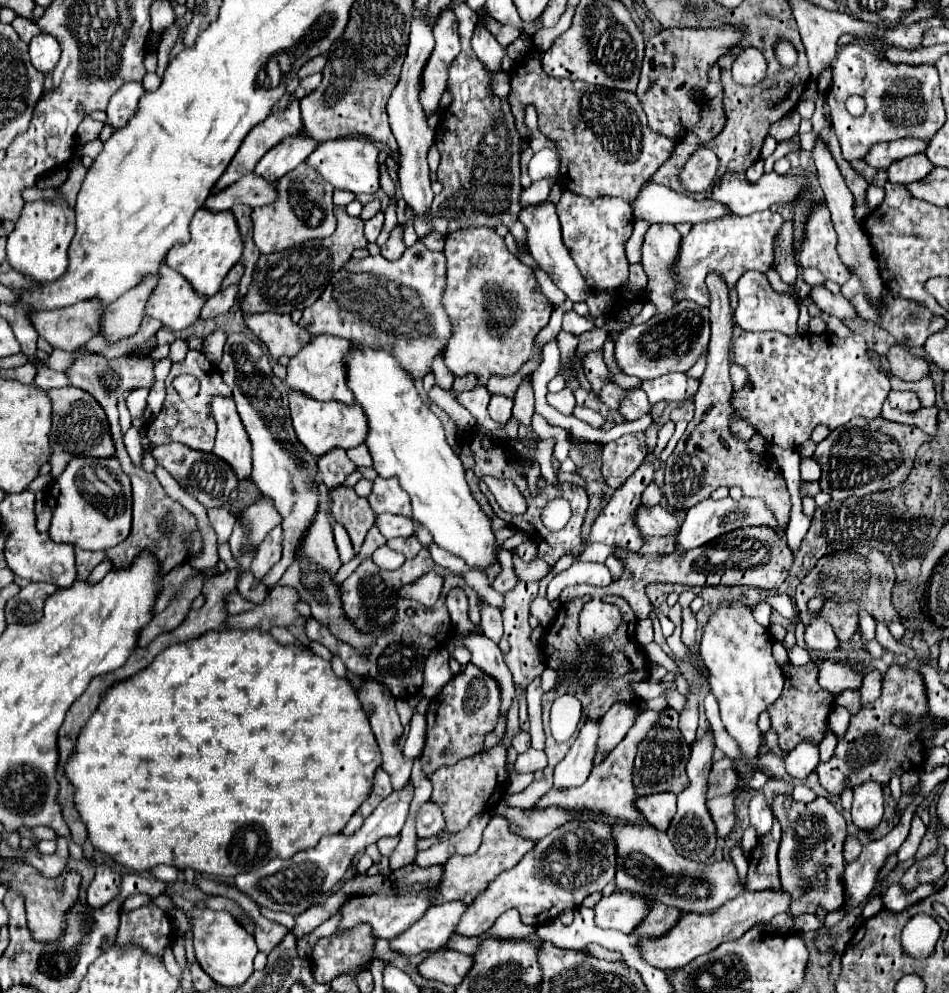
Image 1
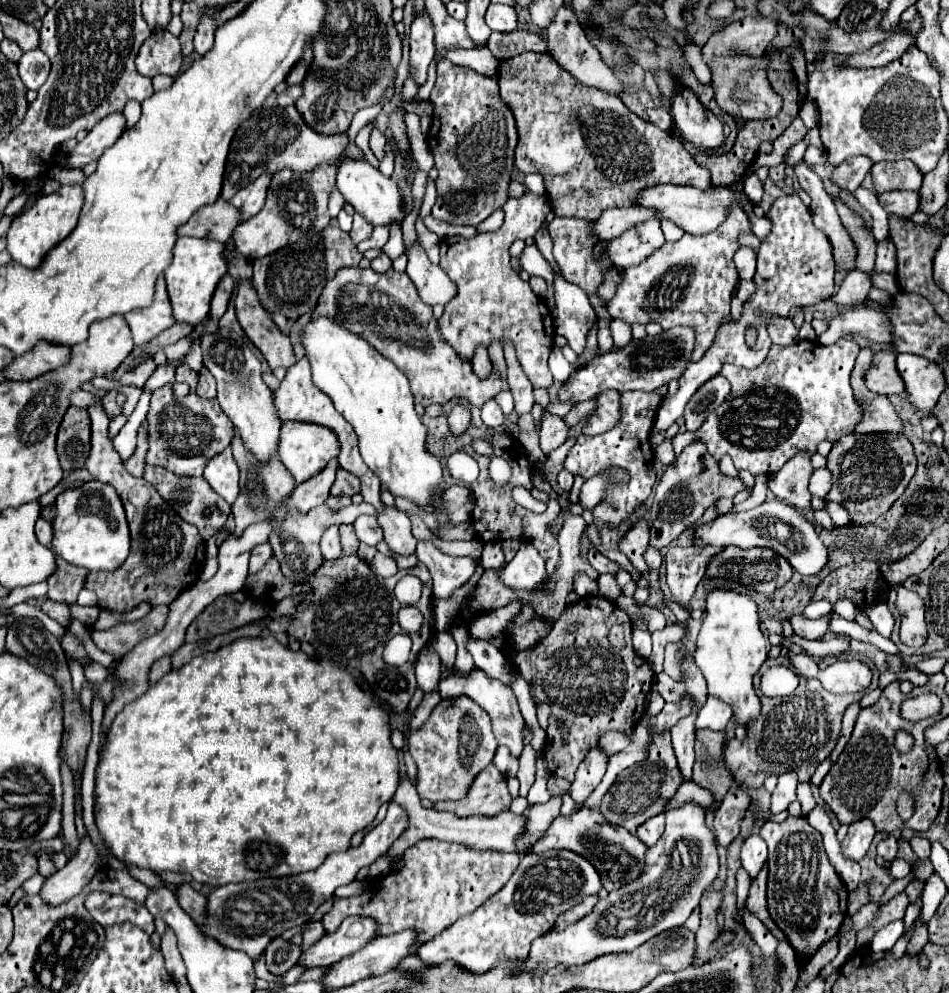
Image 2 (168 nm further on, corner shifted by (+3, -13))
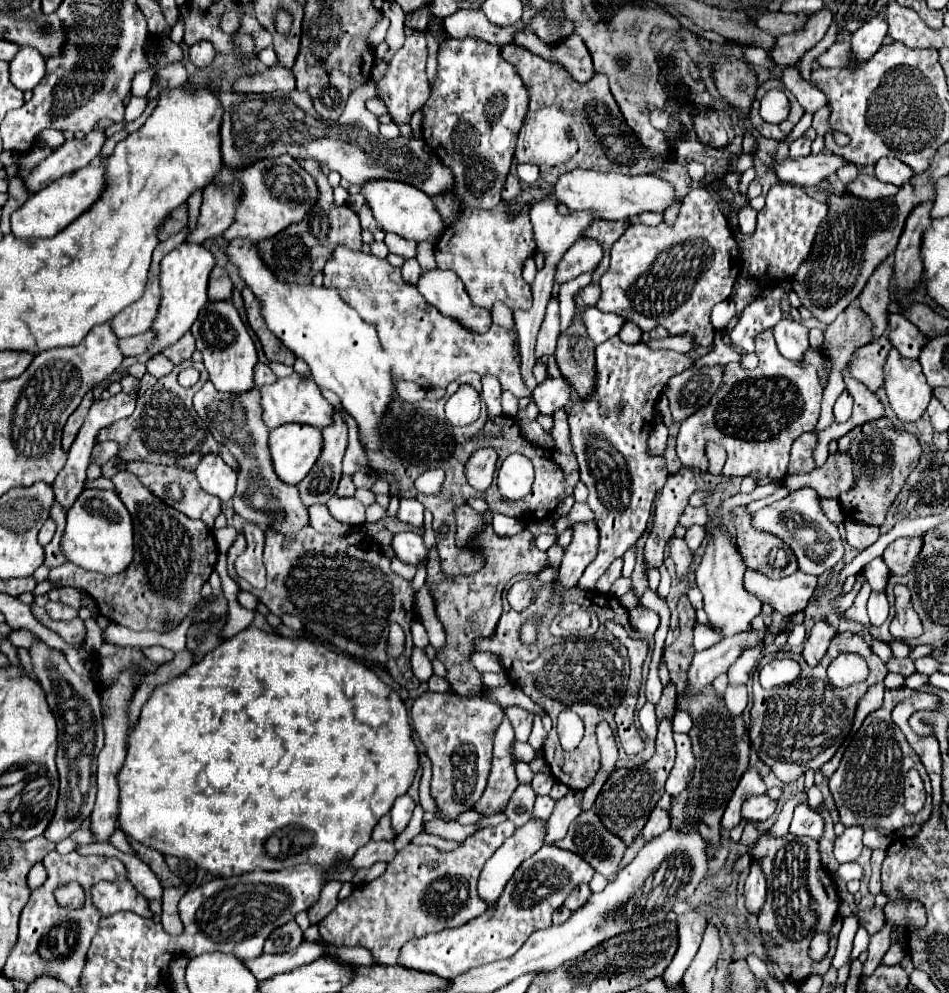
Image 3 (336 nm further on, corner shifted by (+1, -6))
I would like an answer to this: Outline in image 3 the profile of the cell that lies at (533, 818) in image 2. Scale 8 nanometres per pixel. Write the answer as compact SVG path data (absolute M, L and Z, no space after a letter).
M532 817L526 825L518 827L516 833L506 839L506 843L502 843L502 847L498 847L498 851L486 861L478 883L478 893L488 901L488 905L500 897L504 885L520 863L544 845L542 835L546 835L546 823L548 821Z

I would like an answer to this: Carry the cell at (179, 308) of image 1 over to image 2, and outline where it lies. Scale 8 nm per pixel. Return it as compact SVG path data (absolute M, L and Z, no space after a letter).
M158 276L154 302L148 308L138 308L138 310L124 314L124 320L130 326L134 344L142 346L144 342L150 342L154 338L154 334L160 334L162 330L172 326L174 318L172 318L170 310L172 310L172 306L168 302L164 276Z

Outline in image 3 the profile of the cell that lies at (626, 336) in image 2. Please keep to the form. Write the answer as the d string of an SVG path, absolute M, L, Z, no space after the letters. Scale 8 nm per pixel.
M626 319L624 325L622 325L622 331L618 333L618 337L620 337L624 343L638 343L640 337L642 337L642 331L638 331L638 327L634 327L634 323L630 323L630 321Z

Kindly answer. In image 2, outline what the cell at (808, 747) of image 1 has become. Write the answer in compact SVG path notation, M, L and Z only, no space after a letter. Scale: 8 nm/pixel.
M782 774L778 778L778 786L772 794L772 804L770 804L770 814L780 814L784 812L794 800L796 800L796 774Z

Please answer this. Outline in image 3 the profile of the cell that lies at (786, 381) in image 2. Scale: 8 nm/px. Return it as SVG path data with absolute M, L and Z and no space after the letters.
M766 329L758 335L756 341L756 353L758 353L758 367L756 369L744 369L740 363L730 363L724 367L724 379L712 401L682 421L680 433L678 433L678 457L682 465L690 465L700 469L702 473L708 473L708 457L706 457L706 443L718 443L726 449L728 459L724 463L724 475L726 477L746 477L760 473L770 479L784 479L788 469L788 451L804 431L812 431L816 427L818 415L820 415L820 401L822 401L822 383L818 379L818 369L826 367L832 369L832 359L814 347L808 347L802 363L794 363L790 359L784 359L774 343L772 329Z

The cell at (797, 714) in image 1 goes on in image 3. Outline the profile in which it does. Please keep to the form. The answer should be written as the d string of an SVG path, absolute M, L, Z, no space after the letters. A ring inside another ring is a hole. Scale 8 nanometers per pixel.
M850 631L838 633L830 641L830 647L828 647L824 659L812 669L804 663L802 653L796 653L796 651L778 651L778 653L764 655L752 677L754 679L754 697L752 697L752 711L750 711L752 723L750 723L750 731L748 731L750 743L758 755L758 759L770 771L774 771L774 775L782 783L796 781L800 775L804 775L806 769L818 771L826 761L832 759L836 749L842 745L842 741L850 733L858 699L866 693L866 689L870 685L882 681L886 677L886 673L888 673L888 669L886 669L884 661L880 661L880 657L872 653L872 649L868 647L868 643L862 637L858 637ZM844 651L860 653L868 661L870 677L864 683L850 685L848 689L834 689L826 677L826 667L838 653L844 653ZM774 657L792 657L792 659L800 661L802 671L794 683L780 685L780 687L766 691L758 683L758 671Z

